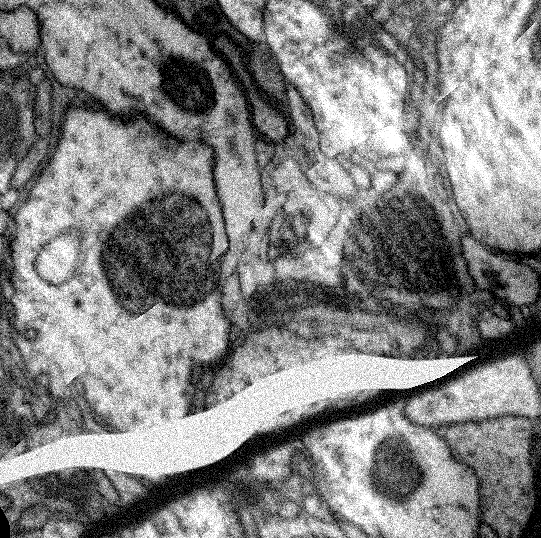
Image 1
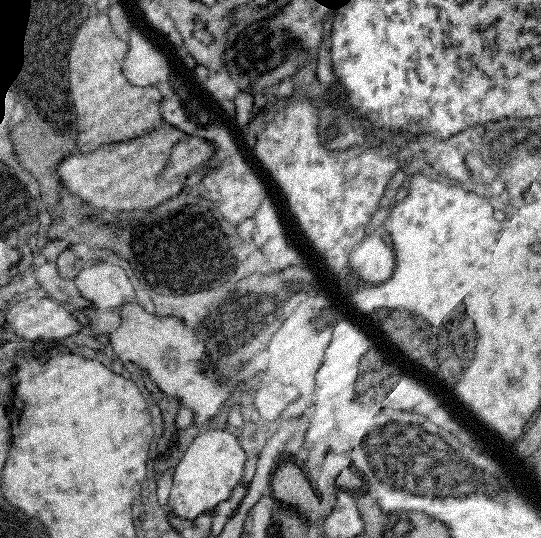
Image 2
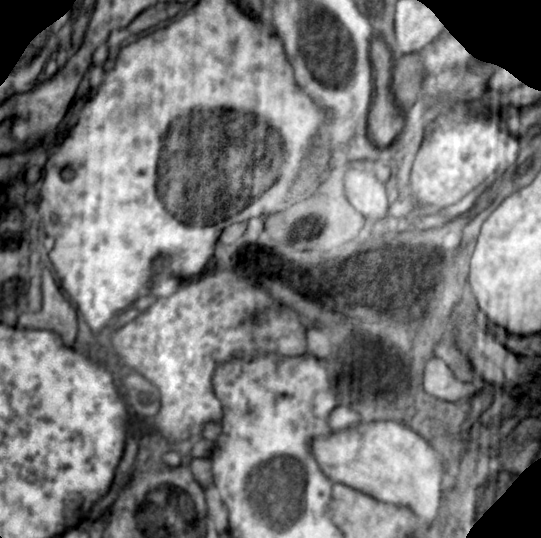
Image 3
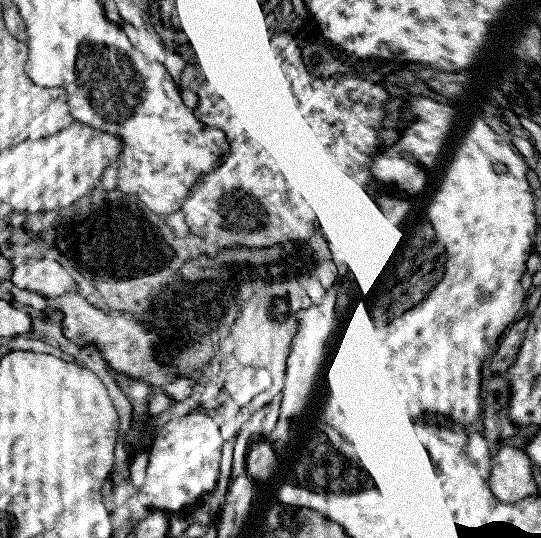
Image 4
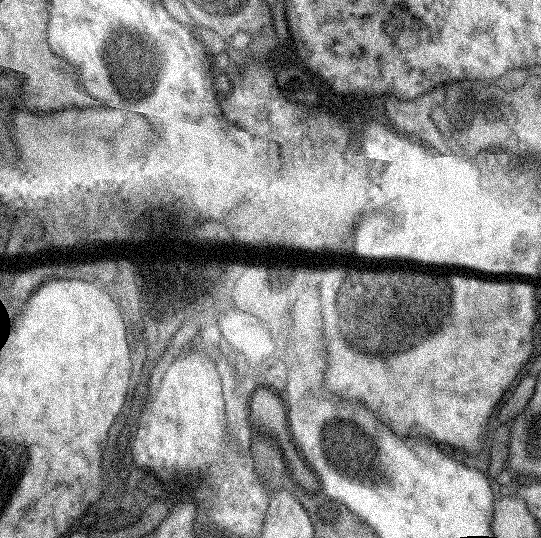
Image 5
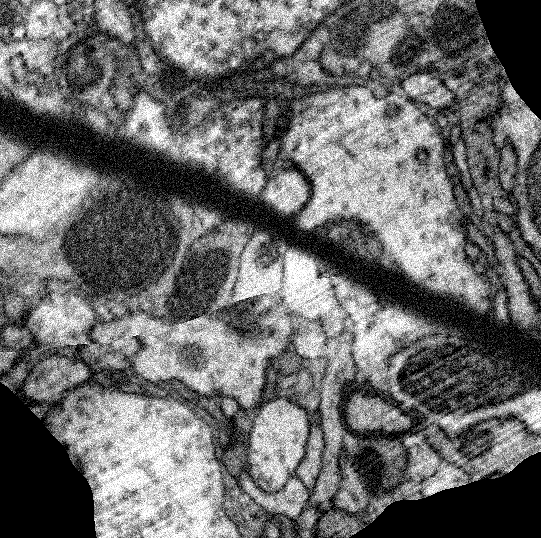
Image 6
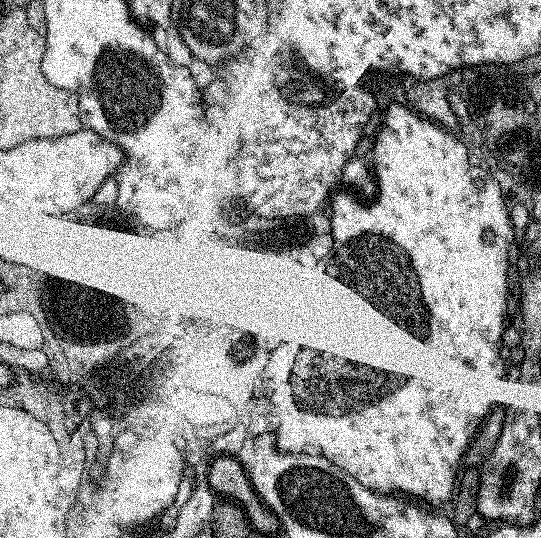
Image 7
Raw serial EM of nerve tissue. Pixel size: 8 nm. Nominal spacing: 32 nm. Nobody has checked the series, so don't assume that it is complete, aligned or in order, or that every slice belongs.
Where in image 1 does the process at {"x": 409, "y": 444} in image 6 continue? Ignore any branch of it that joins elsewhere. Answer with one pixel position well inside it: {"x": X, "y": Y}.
{"x": 242, "y": 0}

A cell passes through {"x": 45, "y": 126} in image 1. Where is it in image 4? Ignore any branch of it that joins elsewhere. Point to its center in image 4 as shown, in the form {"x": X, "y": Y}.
{"x": 498, "y": 392}

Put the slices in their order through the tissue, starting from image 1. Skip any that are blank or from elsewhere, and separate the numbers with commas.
1, 5, 3, 7, 4, 2, 6

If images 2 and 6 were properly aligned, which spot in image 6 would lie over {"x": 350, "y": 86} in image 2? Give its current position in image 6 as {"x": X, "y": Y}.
{"x": 179, "y": 64}

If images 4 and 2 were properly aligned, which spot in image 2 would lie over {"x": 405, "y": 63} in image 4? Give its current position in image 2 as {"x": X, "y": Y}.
{"x": 419, "y": 135}

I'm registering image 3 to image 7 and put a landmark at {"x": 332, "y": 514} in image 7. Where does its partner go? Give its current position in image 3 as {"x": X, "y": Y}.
{"x": 323, "y": 28}

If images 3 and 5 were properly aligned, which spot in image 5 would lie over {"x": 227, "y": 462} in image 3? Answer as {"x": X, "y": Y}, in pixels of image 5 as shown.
{"x": 191, "y": 61}

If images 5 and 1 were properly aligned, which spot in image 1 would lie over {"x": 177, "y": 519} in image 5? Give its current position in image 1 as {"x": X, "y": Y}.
{"x": 355, "y": 11}

